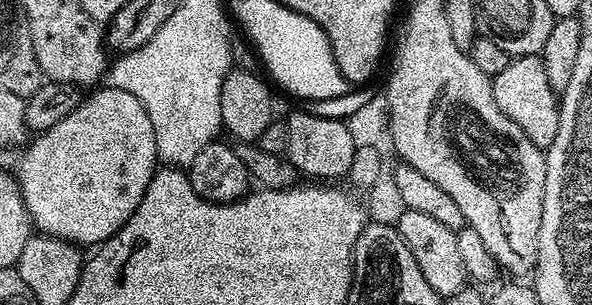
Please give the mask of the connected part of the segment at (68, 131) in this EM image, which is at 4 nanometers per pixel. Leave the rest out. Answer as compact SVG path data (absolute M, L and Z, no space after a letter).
M111 87L103 88L104 89L97 88L95 91L92 91L97 91L97 93L92 93L89 97L87 94L87 96L81 100L80 105L74 107L74 111L70 111L70 115L66 119L62 119L62 123L54 123L54 127L50 127L46 132L39 134L39 136L35 138L36 142L33 140L31 144L23 150L25 153L20 157L20 173L18 172L20 194L26 203L26 211L32 217L33 226L35 226L41 234L57 237L63 241L71 241L72 244L81 247L87 247L87 245L99 247L103 245L105 241L109 241L109 239L123 227L130 219L130 215L134 215L138 203L142 203L142 195L146 195L146 187L158 168L156 136L154 135L154 127L150 127L150 115L146 115L146 107L142 103L138 103L138 99L134 99L134 95L130 95L130 91L122 91L121 89Z

